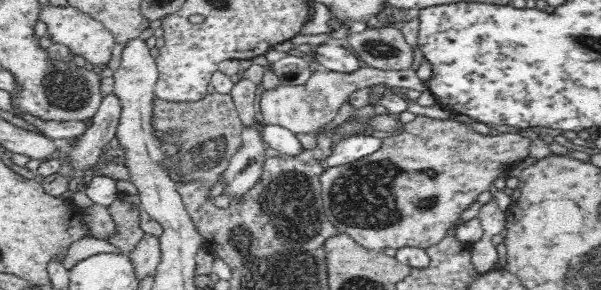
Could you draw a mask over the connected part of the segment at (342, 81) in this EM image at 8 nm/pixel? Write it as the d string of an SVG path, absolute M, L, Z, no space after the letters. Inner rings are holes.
M361 66L353 72L335 72L331 70L315 71L309 76L309 80L305 84L279 84L277 88L271 88L271 90L261 89L261 97L259 101L260 112L266 125L279 125L295 134L314 134L321 126L325 126L327 122L331 122L336 114L339 112L339 108L343 102L345 102L350 94L362 88L375 86L377 84L389 84L389 86L395 86L402 88L404 91L411 88L411 90L418 90L420 93L427 89L426 81L421 80L418 77L417 71L411 68L400 71L382 71L367 66Z

